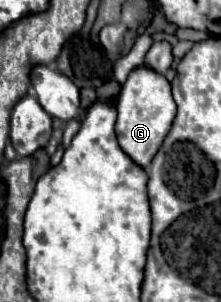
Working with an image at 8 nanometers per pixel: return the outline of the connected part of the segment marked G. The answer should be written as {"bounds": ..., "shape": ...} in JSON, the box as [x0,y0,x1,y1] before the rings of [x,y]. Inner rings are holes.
{"bounds":[115,65,177,169],"shape":[[[139,65],[129,73],[127,81],[121,87],[121,93],[117,97],[117,113],[119,115],[115,123],[115,133],[119,145],[137,165],[145,169],[151,163],[153,155],[159,151],[177,113],[175,101],[171,97],[171,83],[167,81],[165,75],[145,65]]]}

